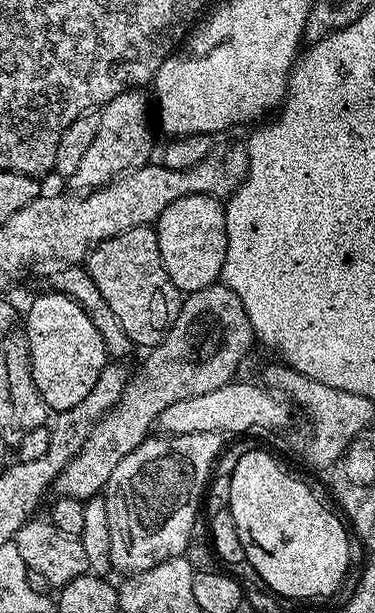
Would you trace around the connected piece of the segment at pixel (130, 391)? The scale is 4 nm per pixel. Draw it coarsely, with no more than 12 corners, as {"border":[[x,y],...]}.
{"border":[[222,282],[181,299],[162,343],[58,474],[101,495],[182,398],[233,383],[254,333]]}

